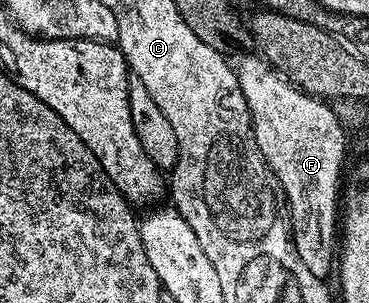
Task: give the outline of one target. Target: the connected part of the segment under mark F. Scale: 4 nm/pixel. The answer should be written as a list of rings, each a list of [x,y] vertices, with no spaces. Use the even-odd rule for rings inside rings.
[[[243,55],[238,62],[234,62],[233,68],[235,75],[239,80],[239,86],[241,91],[245,95],[245,103],[249,107],[251,112],[251,126],[253,127],[253,135],[255,136],[255,142],[257,147],[261,151],[261,155],[265,159],[265,163],[275,173],[275,178],[281,183],[283,193],[287,196],[287,210],[291,213],[291,240],[295,243],[295,250],[297,255],[301,259],[301,263],[305,263],[305,267],[309,267],[309,271],[313,271],[313,275],[322,277],[324,279],[330,278],[330,273],[333,273],[333,262],[337,257],[337,218],[341,213],[341,177],[339,181],[339,172],[343,169],[343,156],[347,153],[347,137],[345,132],[345,126],[339,119],[338,113],[326,100],[313,97],[310,93],[304,93],[302,89],[292,85],[290,80],[280,70],[272,67],[269,62],[264,61],[262,56],[254,55],[255,57],[247,57],[251,55]]]

